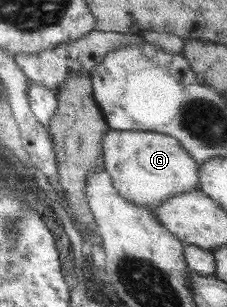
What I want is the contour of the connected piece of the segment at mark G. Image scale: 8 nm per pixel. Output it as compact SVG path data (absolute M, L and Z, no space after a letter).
M110 128L104 136L103 146L105 169L113 177L116 189L138 205L155 211L164 200L176 194L200 190L200 165L175 137Z

